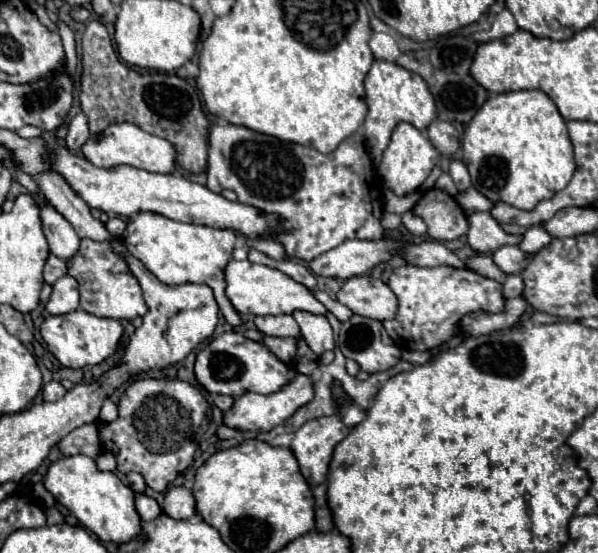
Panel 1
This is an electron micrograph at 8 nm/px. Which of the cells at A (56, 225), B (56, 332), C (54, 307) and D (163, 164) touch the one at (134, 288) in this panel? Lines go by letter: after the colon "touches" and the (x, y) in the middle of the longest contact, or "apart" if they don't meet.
A: touches (77, 252)
B: touches (98, 315)
C: touches (78, 288)
D: apart

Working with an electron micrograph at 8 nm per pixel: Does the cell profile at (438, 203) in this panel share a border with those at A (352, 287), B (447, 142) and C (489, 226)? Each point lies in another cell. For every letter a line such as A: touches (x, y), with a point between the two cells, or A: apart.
A: apart
B: apart
C: touches (468, 226)

